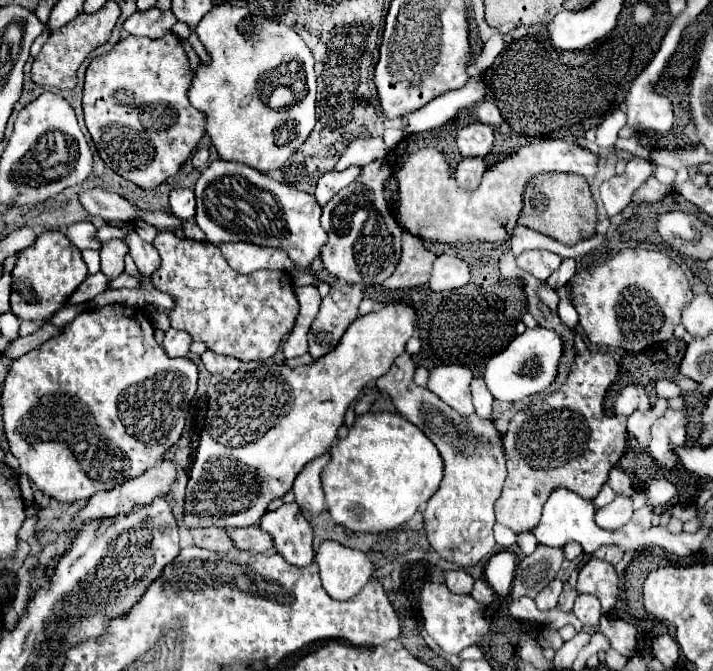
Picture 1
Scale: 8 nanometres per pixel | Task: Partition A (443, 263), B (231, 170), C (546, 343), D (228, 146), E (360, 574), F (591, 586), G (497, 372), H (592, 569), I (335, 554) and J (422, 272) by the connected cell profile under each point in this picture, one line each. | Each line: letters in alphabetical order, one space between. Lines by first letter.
A
B
C G
D
E I
F H
J

